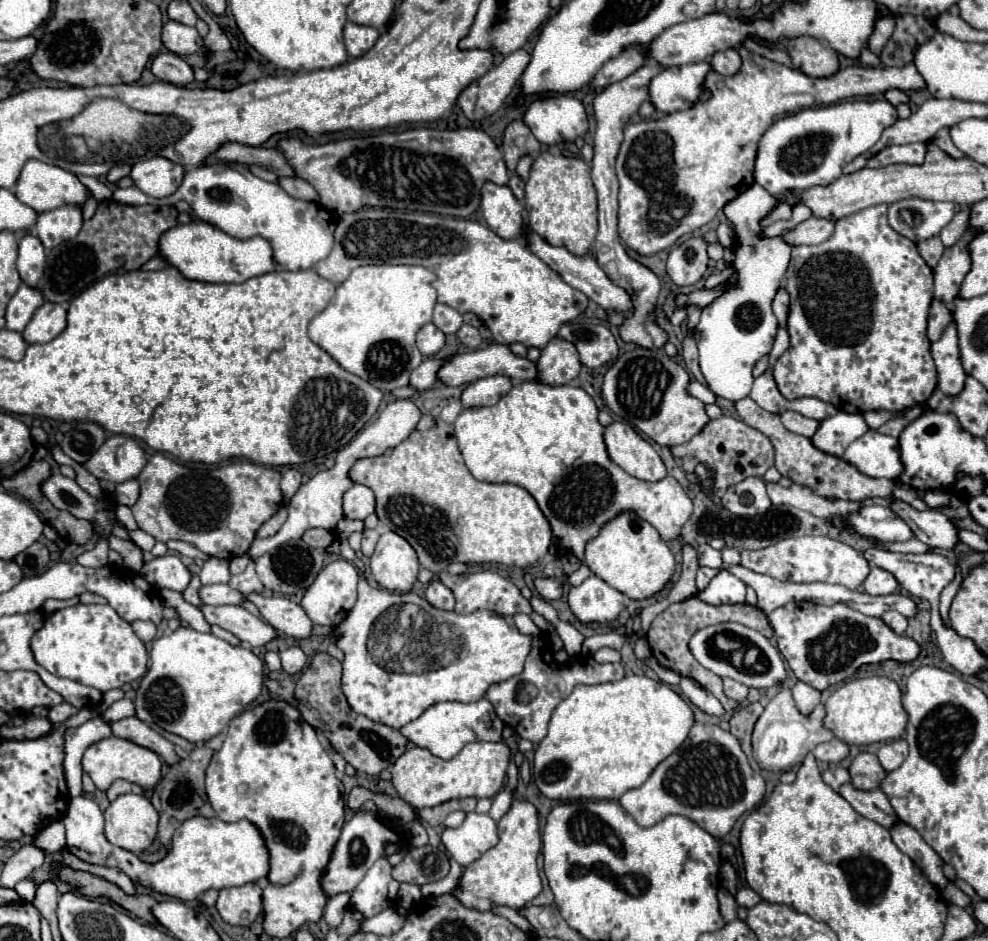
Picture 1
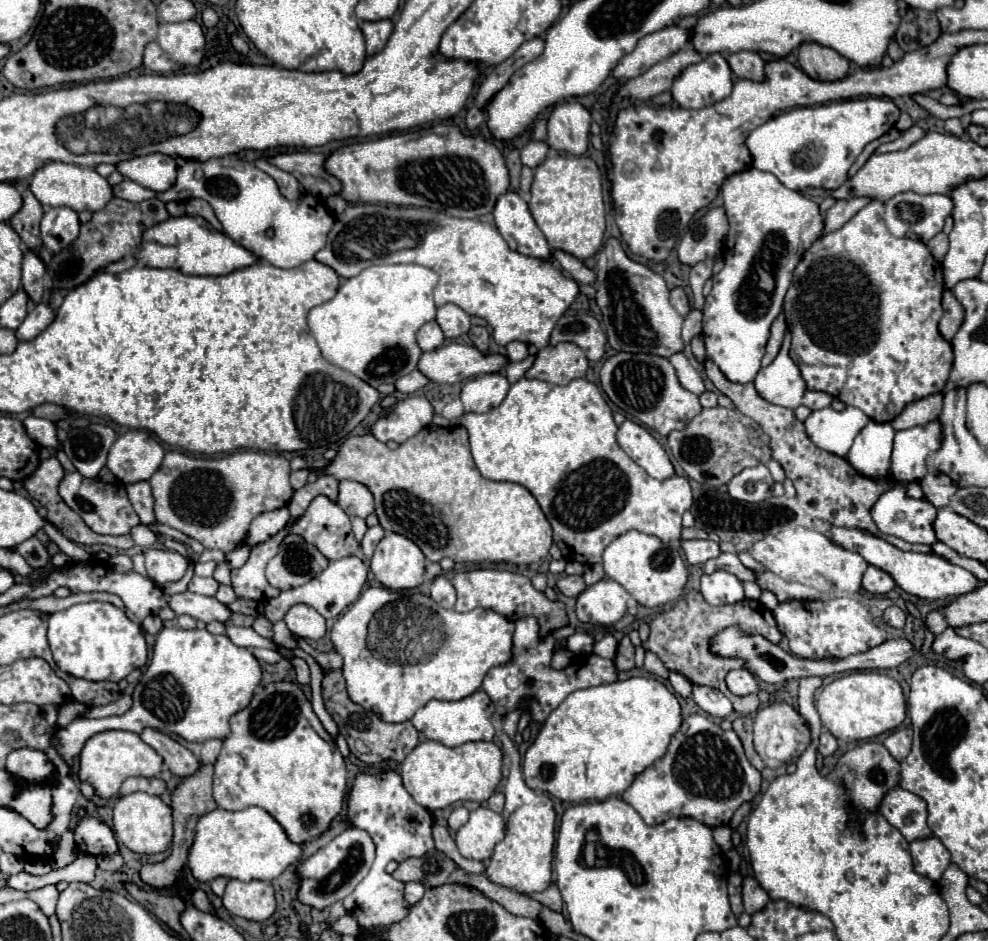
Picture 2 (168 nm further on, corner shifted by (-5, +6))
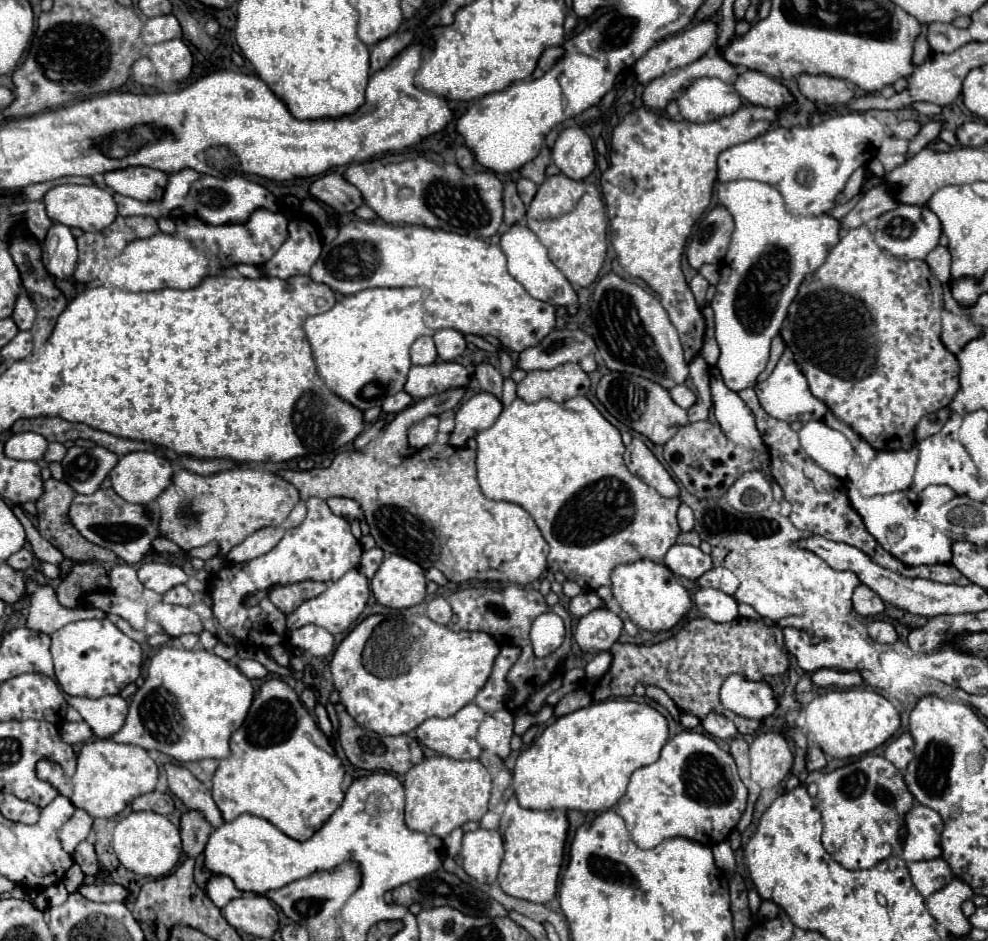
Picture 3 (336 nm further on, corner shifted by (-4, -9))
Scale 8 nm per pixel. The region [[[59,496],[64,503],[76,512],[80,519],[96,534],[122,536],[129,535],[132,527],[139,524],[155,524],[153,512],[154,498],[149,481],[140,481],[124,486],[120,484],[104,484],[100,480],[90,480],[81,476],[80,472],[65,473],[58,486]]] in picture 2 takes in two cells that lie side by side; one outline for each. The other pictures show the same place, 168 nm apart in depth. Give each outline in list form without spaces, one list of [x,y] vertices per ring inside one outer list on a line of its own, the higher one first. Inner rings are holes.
[[[75,471],[65,473],[58,486],[58,493],[64,503],[76,512],[76,515],[80,516],[80,519],[84,520],[84,523],[96,534],[129,535],[132,527],[141,524],[138,514],[127,498],[124,486],[120,486],[120,484],[104,484],[100,480],[90,480],[90,478],[81,476],[80,472]]]
[[[144,480],[126,485],[126,493],[128,500],[130,500],[130,504],[132,504],[136,514],[138,514],[140,523],[143,525],[154,525],[154,498],[152,497],[149,481]]]

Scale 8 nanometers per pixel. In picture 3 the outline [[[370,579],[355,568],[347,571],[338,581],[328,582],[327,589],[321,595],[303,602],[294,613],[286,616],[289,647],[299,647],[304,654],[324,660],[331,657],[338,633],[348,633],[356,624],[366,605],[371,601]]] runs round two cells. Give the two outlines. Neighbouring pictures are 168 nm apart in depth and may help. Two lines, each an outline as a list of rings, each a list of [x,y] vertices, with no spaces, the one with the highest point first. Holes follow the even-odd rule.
[[[351,569],[338,581],[328,582],[324,593],[303,602],[294,613],[286,616],[287,630],[293,631],[305,625],[313,624],[323,627],[333,635],[348,633],[371,599],[370,579],[360,569]]]
[[[308,624],[299,629],[290,631],[288,637],[289,647],[299,647],[304,654],[310,654],[312,658],[324,660],[323,657],[331,657],[335,648],[335,637],[319,627]]]

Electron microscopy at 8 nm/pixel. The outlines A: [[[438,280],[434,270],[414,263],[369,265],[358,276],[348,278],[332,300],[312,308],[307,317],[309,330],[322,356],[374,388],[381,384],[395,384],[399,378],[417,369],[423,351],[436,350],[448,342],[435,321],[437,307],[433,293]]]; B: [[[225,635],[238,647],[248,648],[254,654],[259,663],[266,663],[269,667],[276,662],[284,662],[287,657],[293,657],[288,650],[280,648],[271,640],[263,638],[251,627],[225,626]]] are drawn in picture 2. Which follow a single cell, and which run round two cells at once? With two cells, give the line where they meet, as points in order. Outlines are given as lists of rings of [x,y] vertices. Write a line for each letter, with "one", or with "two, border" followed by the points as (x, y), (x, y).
A: two, border (434, 319), (427, 321), (416, 333), (417, 345), (422, 351)
B: two, border (251, 650), (259, 646), (275, 649), (284, 660)

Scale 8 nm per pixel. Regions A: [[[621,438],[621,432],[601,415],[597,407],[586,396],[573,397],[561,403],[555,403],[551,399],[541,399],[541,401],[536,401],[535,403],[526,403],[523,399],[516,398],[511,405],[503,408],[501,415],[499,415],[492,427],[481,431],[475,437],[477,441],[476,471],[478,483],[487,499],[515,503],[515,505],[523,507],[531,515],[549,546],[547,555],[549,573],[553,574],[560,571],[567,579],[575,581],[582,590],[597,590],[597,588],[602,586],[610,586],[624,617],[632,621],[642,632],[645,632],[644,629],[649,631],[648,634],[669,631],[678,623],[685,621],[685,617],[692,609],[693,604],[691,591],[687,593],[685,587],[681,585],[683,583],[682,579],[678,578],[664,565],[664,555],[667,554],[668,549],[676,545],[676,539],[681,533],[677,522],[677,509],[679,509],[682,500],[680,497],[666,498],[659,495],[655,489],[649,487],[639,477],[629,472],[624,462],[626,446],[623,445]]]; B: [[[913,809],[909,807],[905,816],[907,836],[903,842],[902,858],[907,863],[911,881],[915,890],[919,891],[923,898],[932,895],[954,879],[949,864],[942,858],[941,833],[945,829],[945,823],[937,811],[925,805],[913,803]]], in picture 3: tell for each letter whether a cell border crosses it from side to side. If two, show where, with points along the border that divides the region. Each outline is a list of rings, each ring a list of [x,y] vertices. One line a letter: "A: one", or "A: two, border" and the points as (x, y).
A: two, border (663, 564), (648, 558), (639, 558), (633, 562), (622, 563), (611, 573), (610, 585)
B: two, border (941, 858), (917, 860), (907, 863)

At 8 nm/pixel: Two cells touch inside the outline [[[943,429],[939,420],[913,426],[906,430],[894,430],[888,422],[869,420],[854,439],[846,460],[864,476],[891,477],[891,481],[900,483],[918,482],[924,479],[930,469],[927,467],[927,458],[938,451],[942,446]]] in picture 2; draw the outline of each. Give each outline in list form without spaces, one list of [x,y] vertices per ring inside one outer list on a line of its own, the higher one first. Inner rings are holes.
[[[939,420],[897,431],[892,451],[891,481],[918,482],[930,469],[927,458],[942,446],[943,429]]]
[[[869,420],[854,439],[846,460],[864,476],[889,477],[896,432],[888,422]]]

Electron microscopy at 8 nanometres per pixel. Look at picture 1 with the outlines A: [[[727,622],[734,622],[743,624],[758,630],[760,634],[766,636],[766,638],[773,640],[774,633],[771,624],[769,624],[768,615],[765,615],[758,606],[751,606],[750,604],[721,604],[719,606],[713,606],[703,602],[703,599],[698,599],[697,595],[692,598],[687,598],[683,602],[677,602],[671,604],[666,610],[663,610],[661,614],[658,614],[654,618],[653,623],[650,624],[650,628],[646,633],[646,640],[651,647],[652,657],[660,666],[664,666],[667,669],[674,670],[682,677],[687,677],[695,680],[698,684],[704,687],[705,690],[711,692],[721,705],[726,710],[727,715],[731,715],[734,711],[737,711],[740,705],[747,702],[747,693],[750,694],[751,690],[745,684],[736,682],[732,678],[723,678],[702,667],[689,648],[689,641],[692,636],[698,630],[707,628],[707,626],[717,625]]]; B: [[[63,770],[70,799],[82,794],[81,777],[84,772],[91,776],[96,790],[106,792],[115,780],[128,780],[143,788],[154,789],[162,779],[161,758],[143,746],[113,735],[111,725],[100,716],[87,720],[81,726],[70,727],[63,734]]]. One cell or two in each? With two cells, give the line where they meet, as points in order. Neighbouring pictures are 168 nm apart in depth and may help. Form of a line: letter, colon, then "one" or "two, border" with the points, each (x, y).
A: two, border (722, 679), (723, 692), (728, 697), (741, 703)
B: two, border (112, 735), (95, 741), (82, 754), (80, 764), (84, 771)

